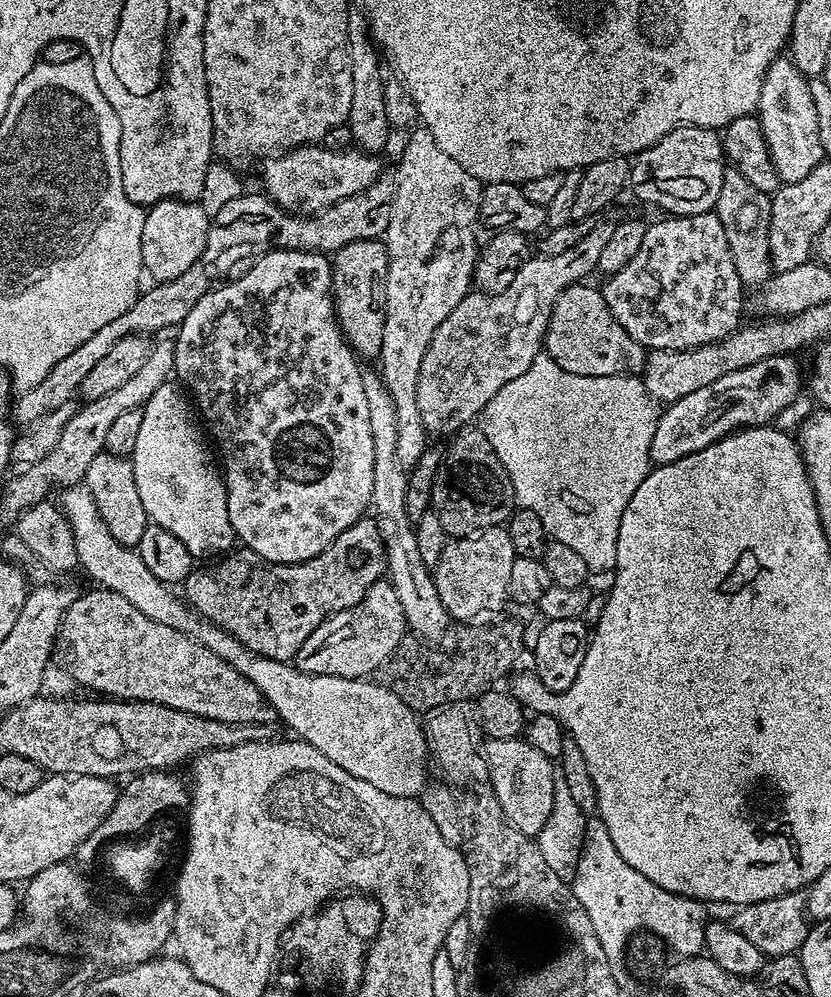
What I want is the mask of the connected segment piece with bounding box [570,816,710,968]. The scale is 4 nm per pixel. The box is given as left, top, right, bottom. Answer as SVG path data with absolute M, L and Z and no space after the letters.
M598 816L587 819L583 846L570 887L589 915L594 934L597 934L607 961L614 968L620 967L623 962L630 936L640 930L660 939L666 946L668 944L679 957L698 956L704 952L709 907L703 901L663 890L627 865L615 849L606 824Z

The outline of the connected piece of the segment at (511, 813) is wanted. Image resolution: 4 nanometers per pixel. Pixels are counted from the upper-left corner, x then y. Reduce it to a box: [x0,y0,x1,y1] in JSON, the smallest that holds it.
[486,738,558,838]

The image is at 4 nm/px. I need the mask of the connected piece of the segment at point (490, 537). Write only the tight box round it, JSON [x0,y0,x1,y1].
[434,526,516,621]

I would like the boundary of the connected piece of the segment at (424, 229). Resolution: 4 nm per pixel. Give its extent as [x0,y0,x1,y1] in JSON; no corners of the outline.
[378,127,482,462]

